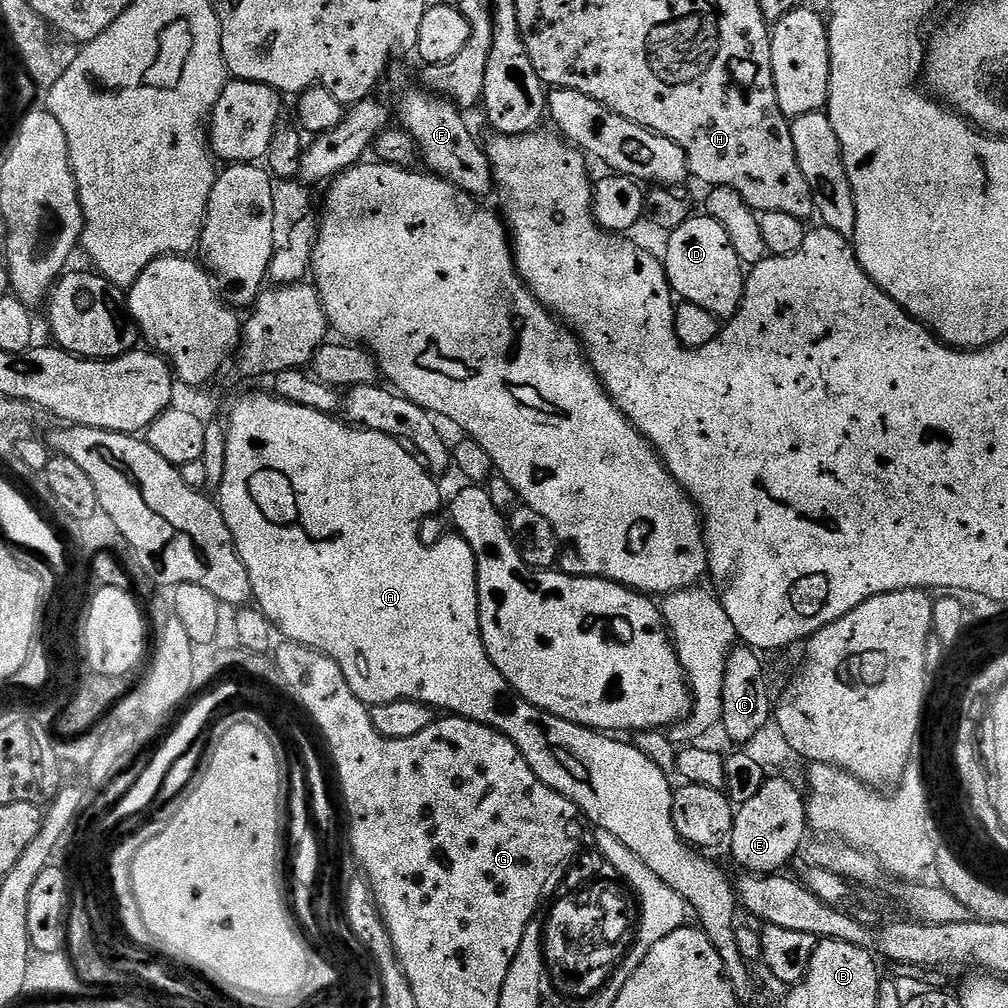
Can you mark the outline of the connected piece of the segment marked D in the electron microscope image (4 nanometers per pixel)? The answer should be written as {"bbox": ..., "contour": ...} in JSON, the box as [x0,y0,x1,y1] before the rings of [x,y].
{"bbox":[662,214,745,318],"contour":[[[707,214],[689,215],[682,226],[667,233],[668,245],[662,251],[662,263],[668,275],[668,285],[683,303],[702,306],[717,318],[736,315],[744,297],[745,265],[741,264],[730,238],[714,217]]]}

